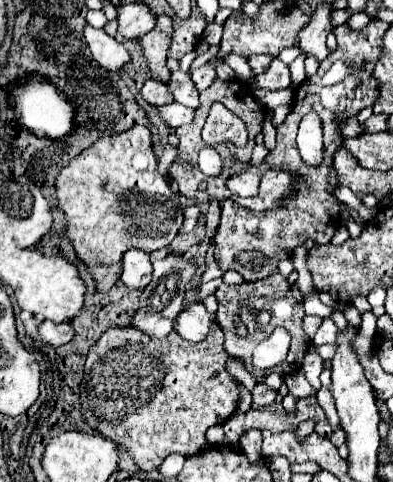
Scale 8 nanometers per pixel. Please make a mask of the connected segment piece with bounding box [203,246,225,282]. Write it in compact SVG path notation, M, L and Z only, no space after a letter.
M213 246L209 248L209 252L207 252L207 270L205 270L205 274L203 274L203 282L209 282L209 280L213 280L213 278L221 278L225 272L221 270L221 266L217 266L217 262L215 262L215 256L213 256Z

